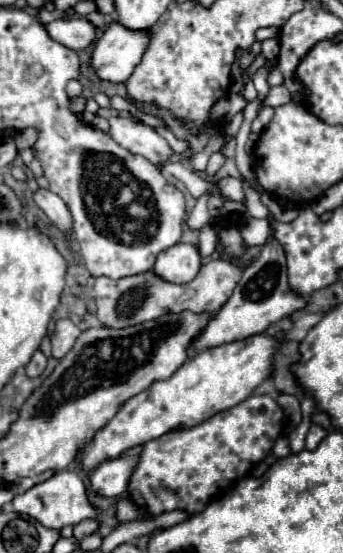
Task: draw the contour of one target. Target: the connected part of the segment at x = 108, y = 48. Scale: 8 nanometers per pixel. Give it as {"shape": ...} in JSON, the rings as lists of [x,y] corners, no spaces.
{"shape":[[[114,21],[100,37],[100,41],[96,41],[92,67],[100,79],[128,81],[128,77],[140,63],[148,43],[150,31],[128,29]]]}

